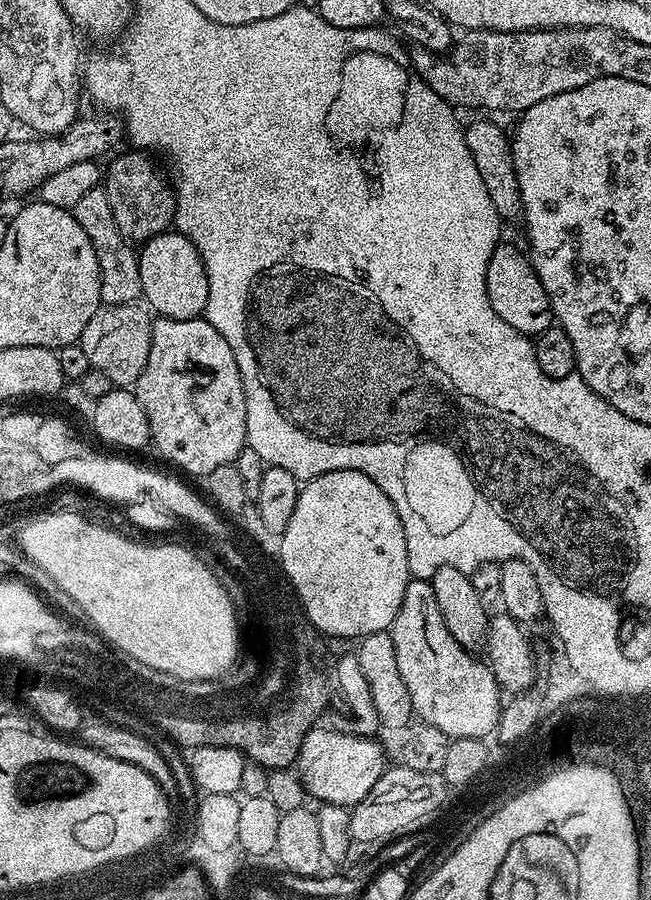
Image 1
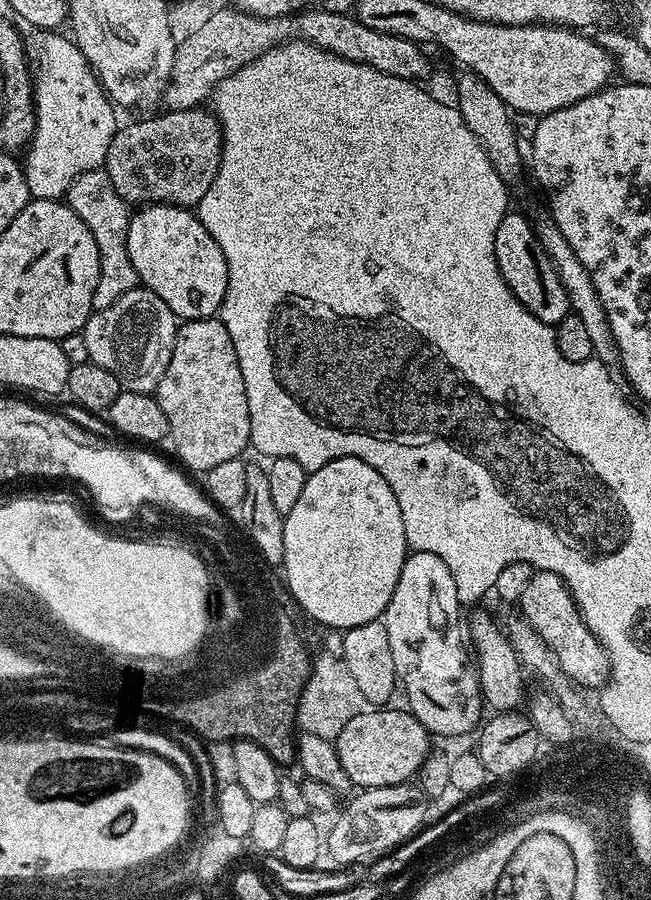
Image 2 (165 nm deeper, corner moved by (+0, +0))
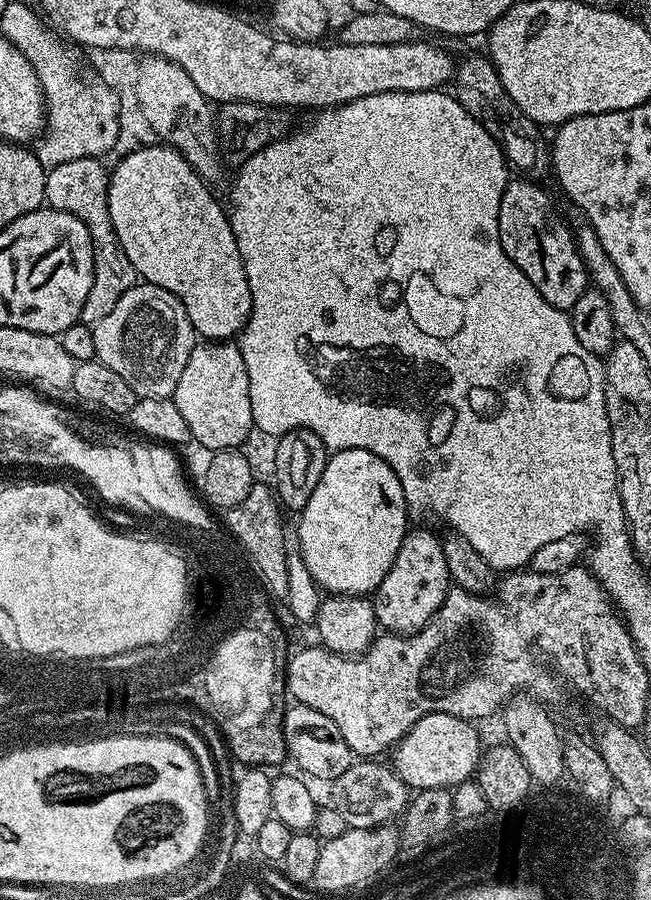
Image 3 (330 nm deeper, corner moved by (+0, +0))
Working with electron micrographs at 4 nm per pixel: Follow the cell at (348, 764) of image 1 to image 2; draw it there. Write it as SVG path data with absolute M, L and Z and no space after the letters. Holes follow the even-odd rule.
M384 706L370 713L358 714L343 726L334 739L342 770L346 770L349 780L357 789L394 786L411 781L428 757L430 733L411 712L399 712L392 707Z

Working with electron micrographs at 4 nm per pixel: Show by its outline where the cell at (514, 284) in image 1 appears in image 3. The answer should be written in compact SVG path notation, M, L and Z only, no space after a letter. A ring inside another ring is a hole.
M532 178L509 179L498 206L498 234L502 250L506 250L510 262L530 278L534 290L538 290L550 306L570 310L590 287L588 271L578 254L574 232L556 213L551 194L536 184L539 183Z

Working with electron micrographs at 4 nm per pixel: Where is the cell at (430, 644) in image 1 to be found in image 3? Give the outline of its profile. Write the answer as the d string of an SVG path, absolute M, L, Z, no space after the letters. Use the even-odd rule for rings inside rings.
M424 528L409 531L398 558L394 558L394 566L390 566L390 574L382 578L371 597L377 625L392 634L415 634L442 606L449 591L450 577L441 537Z

